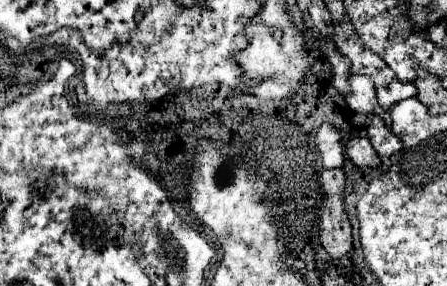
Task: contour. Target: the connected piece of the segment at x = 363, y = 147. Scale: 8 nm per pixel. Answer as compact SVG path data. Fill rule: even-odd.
M355 134L347 143L347 155L357 167L379 167L381 159L377 157L367 137Z

